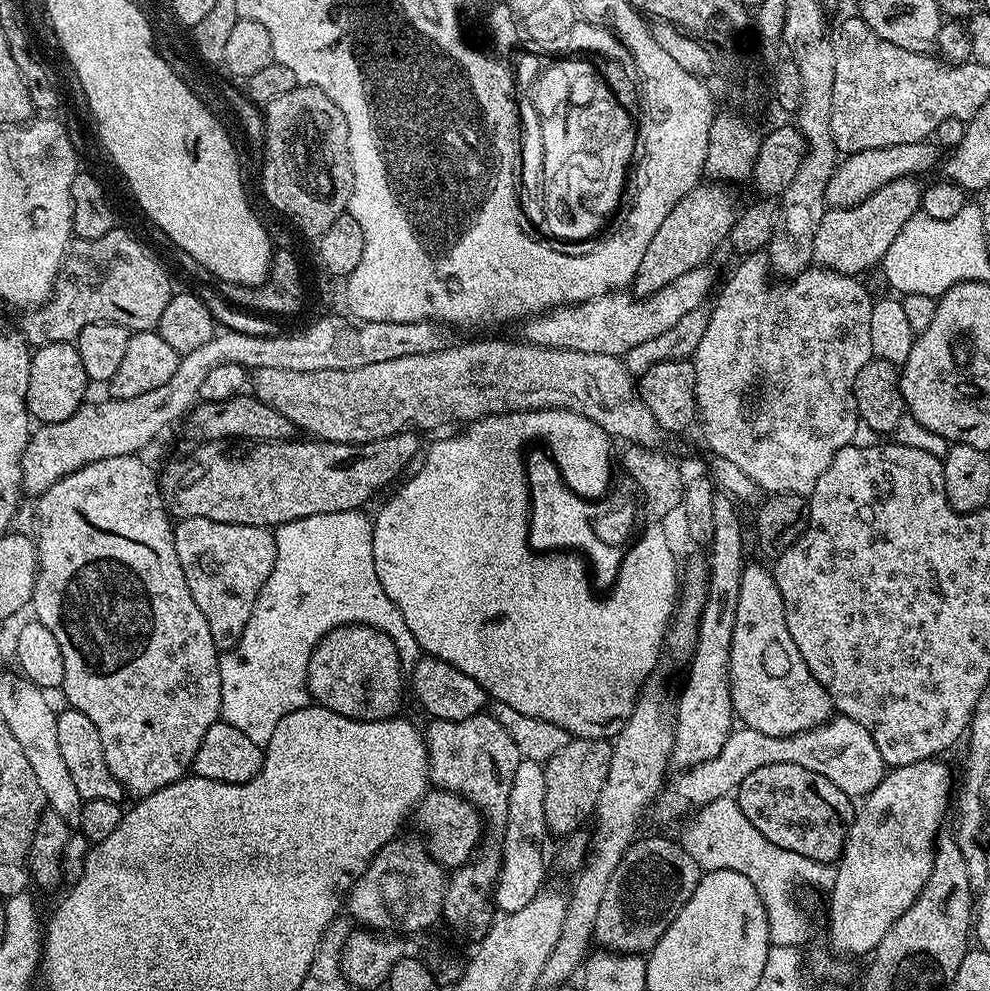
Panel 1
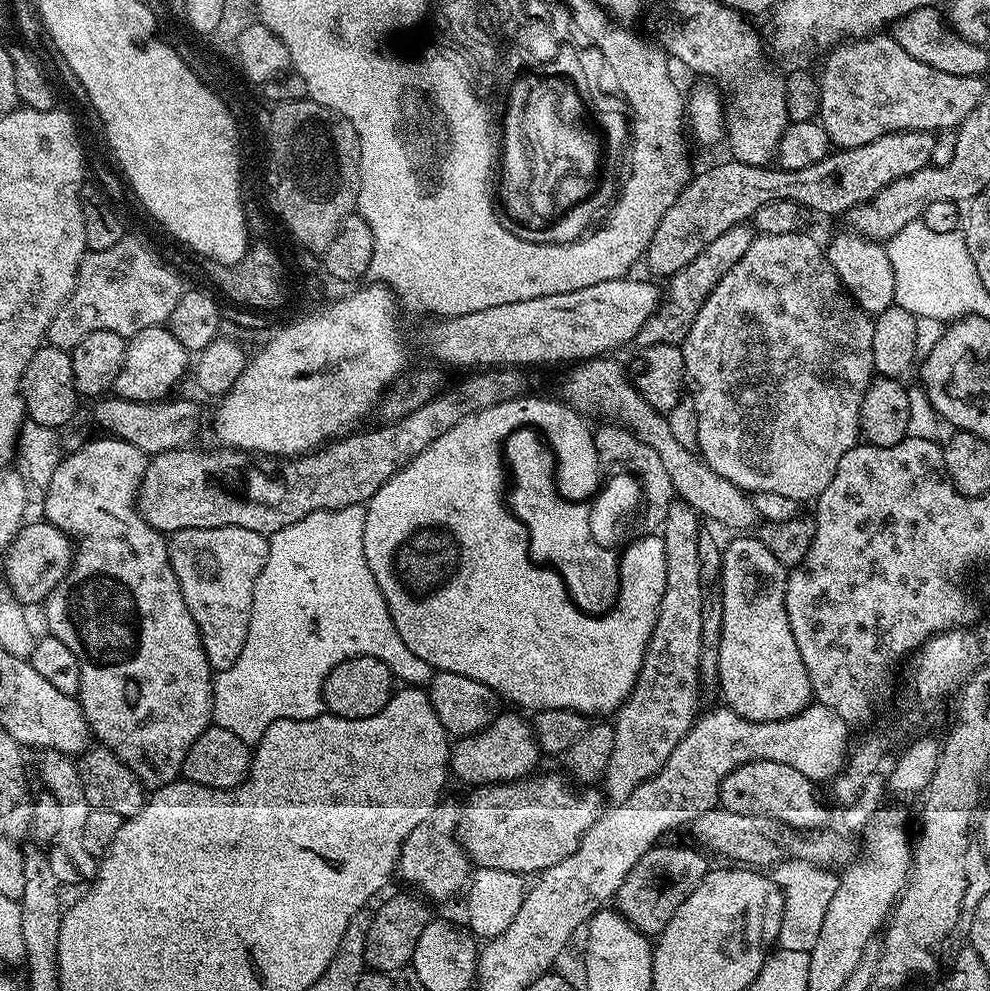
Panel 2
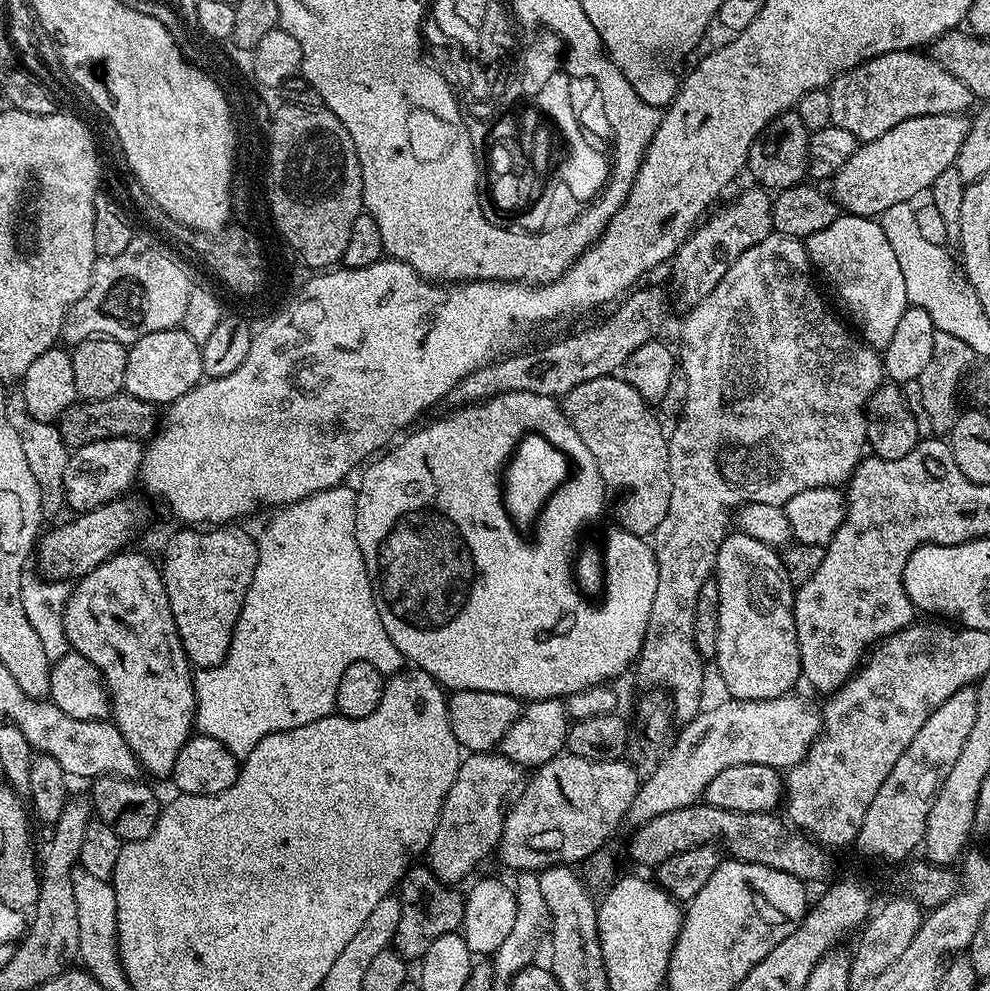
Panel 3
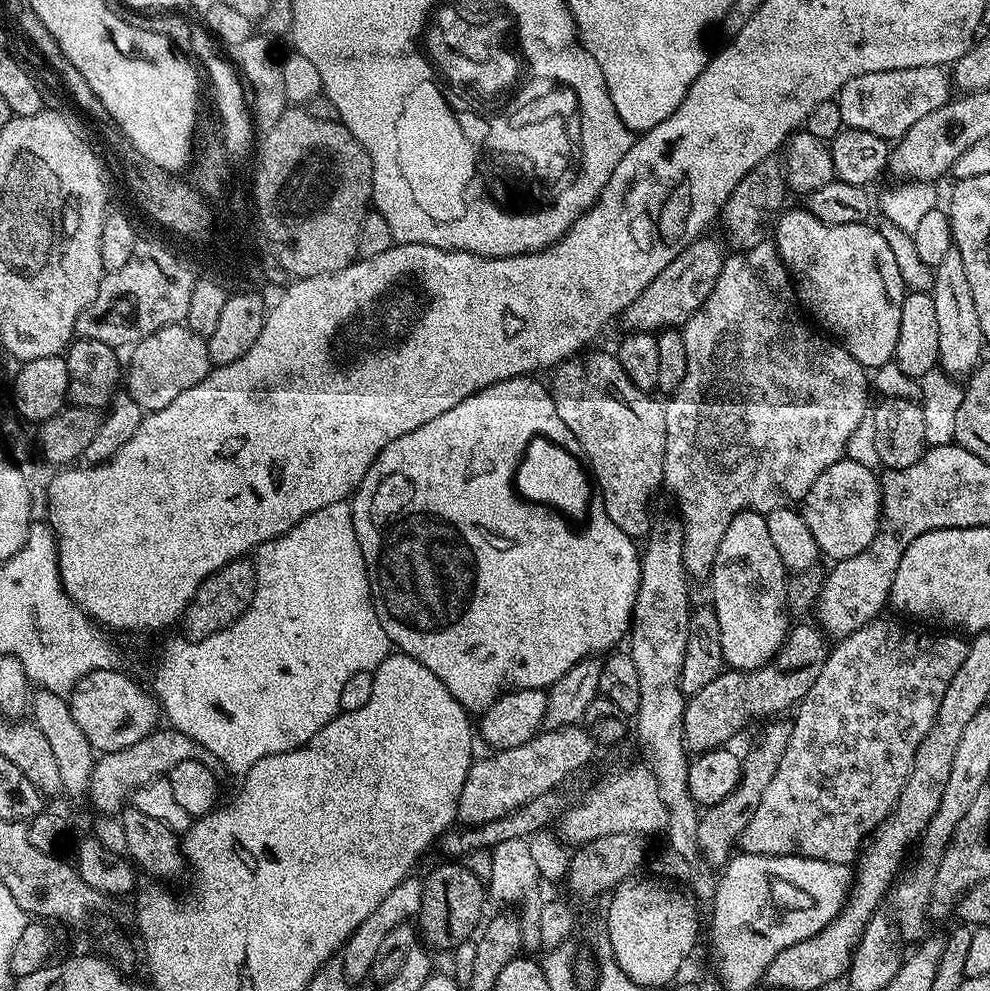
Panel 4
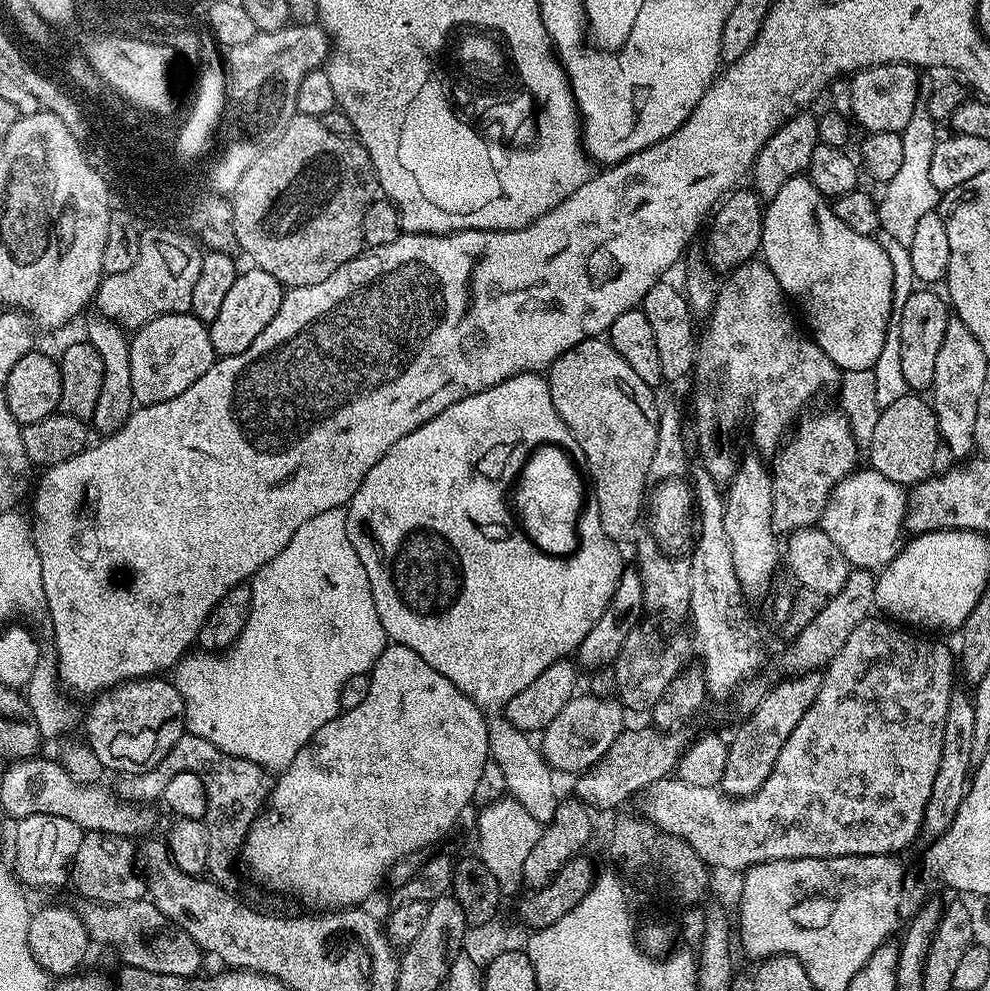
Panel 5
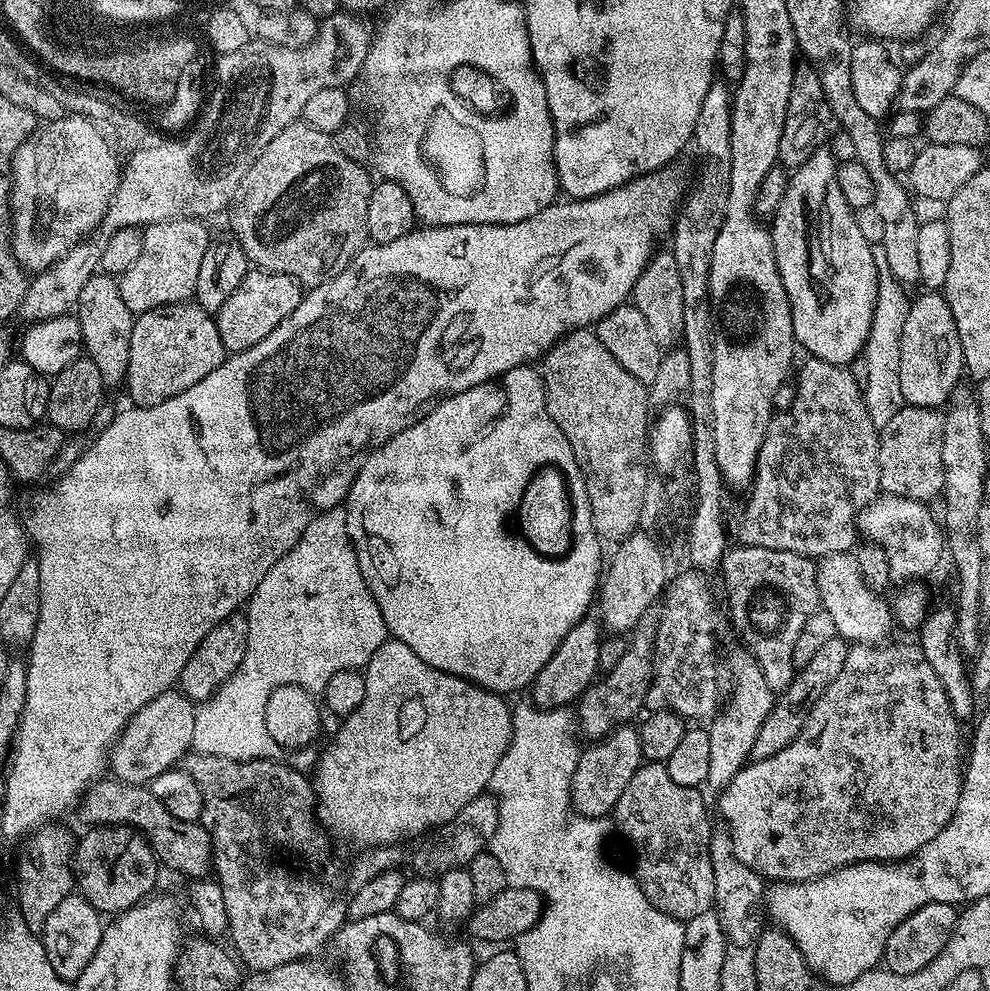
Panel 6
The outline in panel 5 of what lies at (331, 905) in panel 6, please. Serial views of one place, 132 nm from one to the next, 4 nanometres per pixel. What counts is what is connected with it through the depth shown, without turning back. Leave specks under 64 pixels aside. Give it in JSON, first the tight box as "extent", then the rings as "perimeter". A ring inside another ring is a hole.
{"extent":[114,734,273,886],"perimeter":[[[185,734],[178,738],[178,742],[174,742],[174,746],[170,746],[170,754],[166,754],[166,758],[162,758],[155,768],[148,772],[121,775],[114,788],[121,800],[152,806],[163,797],[166,785],[174,774],[187,772],[198,774],[198,778],[202,778],[202,786],[206,786],[206,814],[203,822],[208,835],[207,871],[210,876],[212,872],[211,879],[215,883],[232,886],[236,880],[236,872],[232,867],[238,864],[250,826],[268,803],[273,777],[267,768],[246,762],[246,758],[234,758],[218,750],[218,746],[206,742],[206,738]]]}

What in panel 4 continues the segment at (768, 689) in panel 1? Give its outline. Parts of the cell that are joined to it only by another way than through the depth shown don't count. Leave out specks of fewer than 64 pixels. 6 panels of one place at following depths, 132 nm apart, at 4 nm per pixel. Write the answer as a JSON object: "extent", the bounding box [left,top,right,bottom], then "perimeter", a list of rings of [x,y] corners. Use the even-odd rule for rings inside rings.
{"extent":[710,512,790,672],"perimeter":[[[740,512],[726,526],[726,534],[722,534],[722,542],[718,546],[718,554],[714,558],[714,566],[710,577],[712,599],[710,604],[715,609],[721,631],[721,648],[724,663],[729,669],[749,672],[761,668],[770,660],[775,660],[776,653],[783,646],[790,631],[790,613],[786,602],[786,586],[788,576],[782,558],[778,558],[778,550],[774,546],[774,538],[770,538],[768,521],[765,513]]]}

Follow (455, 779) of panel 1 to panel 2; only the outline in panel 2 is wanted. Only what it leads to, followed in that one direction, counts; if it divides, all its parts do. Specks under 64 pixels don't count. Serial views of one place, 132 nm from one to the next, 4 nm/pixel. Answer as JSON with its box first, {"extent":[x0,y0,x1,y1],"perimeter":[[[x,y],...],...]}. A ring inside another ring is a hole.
{"extent":[450,715,542,786],"perimeter":[[[497,715],[489,728],[472,736],[459,737],[450,748],[450,772],[453,777],[465,780],[468,786],[507,784],[519,782],[533,771],[536,759],[542,756],[532,725],[520,716]]]}

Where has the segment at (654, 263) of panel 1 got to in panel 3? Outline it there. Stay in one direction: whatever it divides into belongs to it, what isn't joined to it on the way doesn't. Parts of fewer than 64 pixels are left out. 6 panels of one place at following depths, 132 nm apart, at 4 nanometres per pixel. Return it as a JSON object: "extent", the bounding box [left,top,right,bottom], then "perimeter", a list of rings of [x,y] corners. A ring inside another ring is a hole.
{"extent":[830,114,967,218],"perimeter":[[[934,114],[898,122],[882,138],[863,141],[854,154],[830,178],[830,195],[837,209],[849,216],[879,218],[890,206],[915,201],[919,192],[927,193],[942,170],[960,159],[962,144],[966,142],[967,115]]]}

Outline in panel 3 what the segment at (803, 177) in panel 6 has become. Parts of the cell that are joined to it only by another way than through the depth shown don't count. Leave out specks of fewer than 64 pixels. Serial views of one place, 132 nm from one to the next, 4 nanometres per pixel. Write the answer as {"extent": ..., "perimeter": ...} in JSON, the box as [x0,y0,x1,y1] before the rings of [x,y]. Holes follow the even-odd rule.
{"extent":[806,214,910,350],"perimeter":[[[840,214],[837,215],[834,223],[826,226],[826,230],[818,230],[818,234],[807,237],[806,247],[813,269],[819,275],[821,272],[836,287],[841,302],[852,311],[851,323],[855,331],[859,333],[864,343],[872,345],[877,350],[883,350],[890,342],[902,314],[910,305],[906,294],[906,278],[898,274],[876,276],[876,240],[878,244],[878,224],[875,219],[867,216]]]}

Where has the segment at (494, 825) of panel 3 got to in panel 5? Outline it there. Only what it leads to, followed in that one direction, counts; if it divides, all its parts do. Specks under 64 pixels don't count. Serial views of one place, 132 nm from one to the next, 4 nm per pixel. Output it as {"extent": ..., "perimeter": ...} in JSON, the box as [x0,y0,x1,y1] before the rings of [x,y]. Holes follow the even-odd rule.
{"extent":[538,694,626,774],"perimeter":[[[577,694],[570,702],[566,702],[566,706],[562,706],[558,718],[554,718],[554,722],[550,722],[550,726],[544,729],[542,733],[544,741],[539,741],[538,747],[544,753],[544,760],[557,773],[579,774],[586,772],[604,757],[606,750],[610,750],[610,746],[614,746],[614,738],[618,738],[618,734],[625,731],[624,716],[626,717],[626,709],[619,699],[603,700],[591,694]]]}

